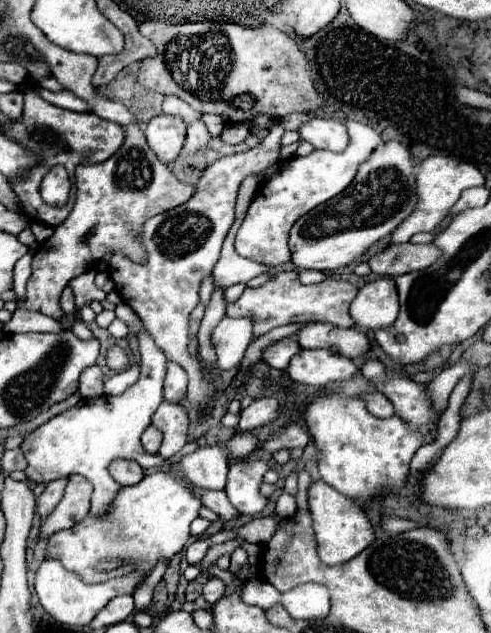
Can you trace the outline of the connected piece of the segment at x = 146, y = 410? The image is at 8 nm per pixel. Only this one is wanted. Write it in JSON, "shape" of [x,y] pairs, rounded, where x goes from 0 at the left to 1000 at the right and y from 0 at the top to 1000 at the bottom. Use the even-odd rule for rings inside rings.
{"shape":[[[289,517],[277,526],[285,539],[285,561],[289,561],[289,589],[285,599],[257,615],[248,624],[220,627],[204,624],[191,630],[167,627],[151,643],[134,646],[130,652],[106,659],[65,684],[57,684],[41,703],[49,722],[57,728],[53,750],[73,763],[98,763],[122,754],[138,754],[159,747],[175,754],[191,766],[187,779],[187,801],[183,810],[204,814],[220,804],[224,791],[236,785],[244,766],[220,747],[220,738],[236,725],[273,727],[293,742],[330,733],[334,747],[354,744],[354,731],[330,725],[326,719],[305,719],[293,712],[285,700],[285,684],[305,671],[305,662],[322,640],[334,630],[334,592],[338,592],[338,561],[330,551],[305,536],[305,526]]]}

